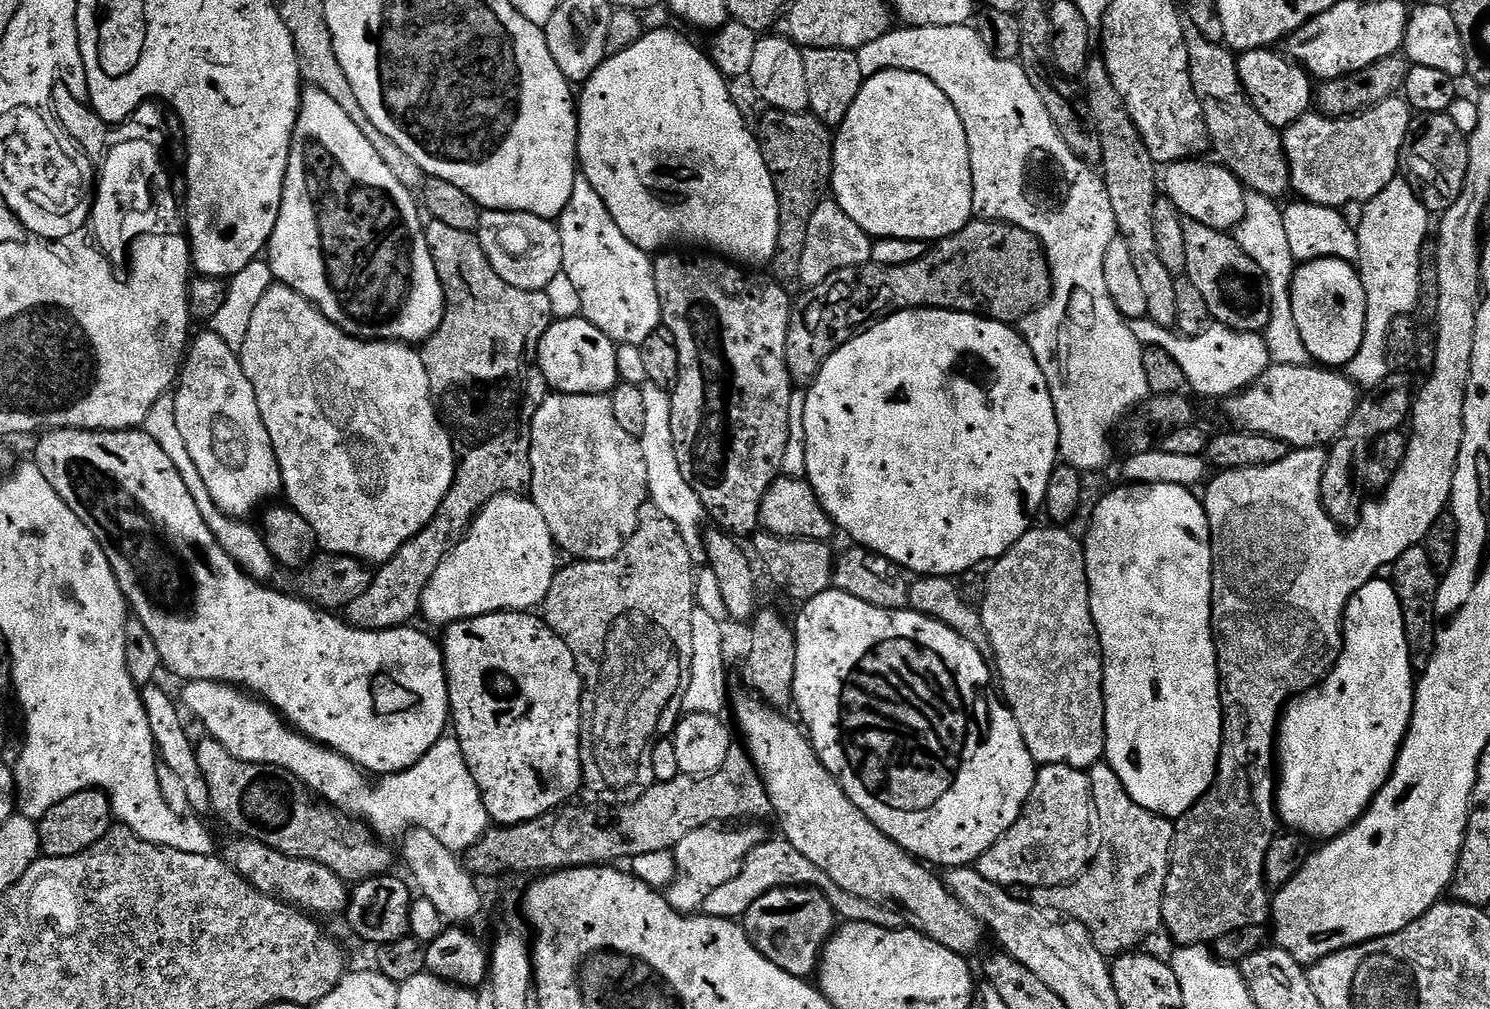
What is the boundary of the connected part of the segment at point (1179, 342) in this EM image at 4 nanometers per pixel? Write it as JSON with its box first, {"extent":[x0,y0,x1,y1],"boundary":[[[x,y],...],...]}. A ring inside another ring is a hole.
{"extent":[1167,326,1270,398],"boundary":[[[1209,326],[1197,336],[1176,338],[1173,344],[1167,345],[1167,349],[1174,362],[1182,366],[1182,374],[1186,374],[1186,385],[1189,389],[1193,388],[1200,396],[1227,398],[1255,384],[1270,363],[1267,351],[1240,352],[1240,340],[1241,333],[1235,332],[1233,328]]]}

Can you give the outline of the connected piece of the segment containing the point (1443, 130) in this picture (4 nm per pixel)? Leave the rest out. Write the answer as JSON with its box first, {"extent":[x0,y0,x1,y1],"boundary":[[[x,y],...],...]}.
{"extent":[1402,112,1468,214],"boundary":[[[1426,112],[1413,119],[1412,130],[1402,157],[1403,167],[1408,168],[1410,183],[1416,195],[1428,207],[1429,213],[1443,214],[1448,211],[1464,189],[1468,173],[1468,142],[1464,133],[1454,126],[1448,112]]]}

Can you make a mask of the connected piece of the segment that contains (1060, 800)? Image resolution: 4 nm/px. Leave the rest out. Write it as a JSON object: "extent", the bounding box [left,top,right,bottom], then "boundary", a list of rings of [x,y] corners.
{"extent":[974,764,1094,889],"boundary":[[[1046,764],[1037,771],[1036,781],[1034,782],[1034,790],[1030,790],[1030,798],[1026,802],[1026,806],[1022,810],[1022,814],[1018,818],[1018,822],[1014,822],[1014,826],[1010,826],[1010,830],[1006,830],[1006,834],[1002,838],[998,838],[998,842],[994,842],[994,846],[990,846],[990,850],[986,850],[986,854],[982,854],[976,861],[974,867],[977,872],[982,874],[982,878],[988,879],[989,882],[1002,884],[1007,889],[1014,886],[1026,886],[1027,888],[1053,888],[1054,886],[1062,886],[1069,884],[1070,881],[1079,878],[1082,873],[1087,872],[1088,865],[1094,856],[1094,805],[1092,803],[1092,787],[1090,786],[1090,778],[1087,771],[1082,768],[1071,768],[1070,766],[1062,766],[1061,764]]]}

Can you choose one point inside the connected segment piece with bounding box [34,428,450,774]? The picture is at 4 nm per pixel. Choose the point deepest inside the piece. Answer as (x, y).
(380, 699)

